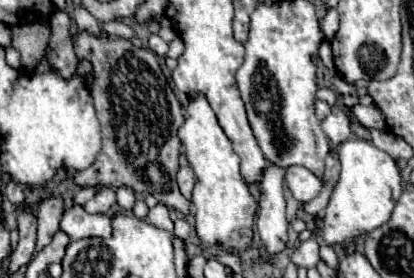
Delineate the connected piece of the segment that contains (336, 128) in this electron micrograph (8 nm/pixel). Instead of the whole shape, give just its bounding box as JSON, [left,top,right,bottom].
[322,106,352,144]

